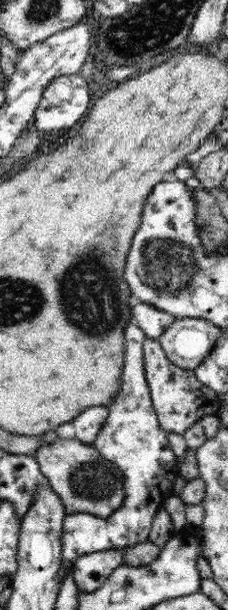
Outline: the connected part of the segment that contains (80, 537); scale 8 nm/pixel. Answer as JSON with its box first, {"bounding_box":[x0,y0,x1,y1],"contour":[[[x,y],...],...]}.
{"bounding_box":[59,322,180,580],"contour":[[[132,322],[124,328],[126,364],[122,388],[114,398],[114,404],[110,404],[109,415],[92,443],[99,456],[117,466],[123,476],[123,503],[104,518],[88,513],[64,515],[62,564],[59,570],[62,580],[80,556],[104,550],[121,550],[148,541],[156,510],[162,507],[162,502],[171,491],[172,482],[180,476],[178,464],[174,462],[175,454],[169,446],[168,433],[160,426],[152,406],[144,368],[143,344],[146,337],[144,331]]]}

